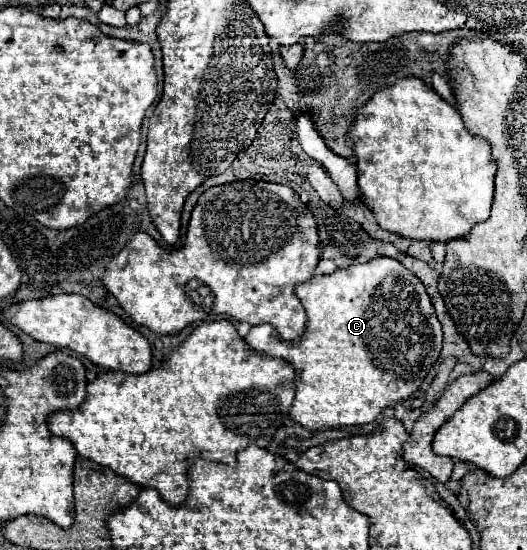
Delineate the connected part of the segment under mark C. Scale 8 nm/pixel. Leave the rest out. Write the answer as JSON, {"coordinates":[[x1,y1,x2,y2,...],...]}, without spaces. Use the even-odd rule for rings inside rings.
{"coordinates":[[378,256,366,264,356,264,334,274,314,276,296,286,296,296,306,308,308,328,298,342,286,342,270,324,252,326,244,338,254,350,288,360,296,368,296,396,290,416,308,430,338,426,364,426,390,404,408,400,418,392,422,380,436,364,442,350,442,324,426,294,424,284,398,260],[382,354,386,360,380,360]]}

